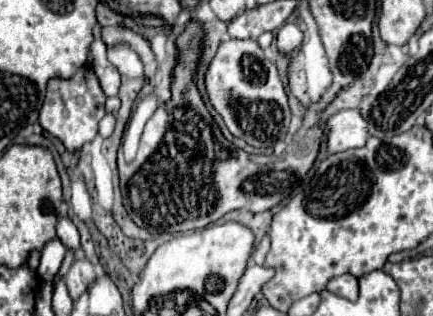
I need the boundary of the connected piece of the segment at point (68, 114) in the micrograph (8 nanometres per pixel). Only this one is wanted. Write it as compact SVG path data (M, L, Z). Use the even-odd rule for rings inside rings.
M86 65L70 79L52 79L48 83L48 93L40 109L40 125L46 133L58 137L66 151L78 151L98 135L98 123L106 115L104 101L106 95L102 93L94 71Z

